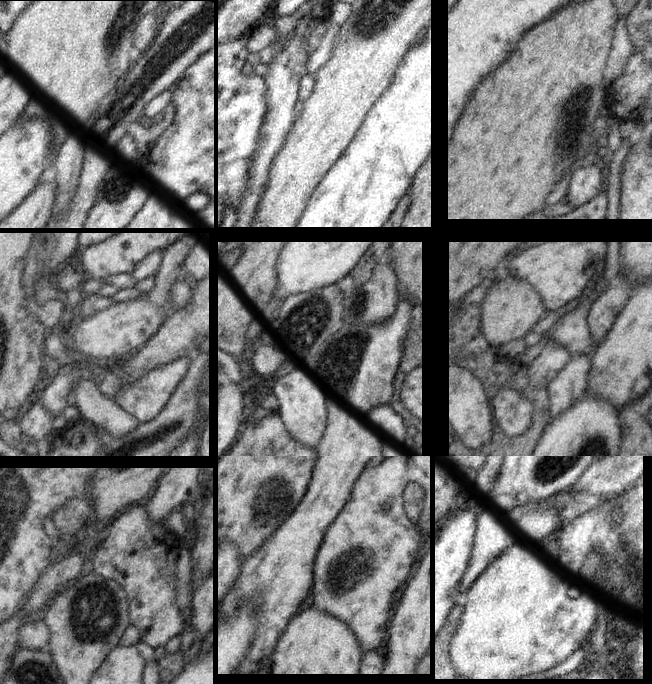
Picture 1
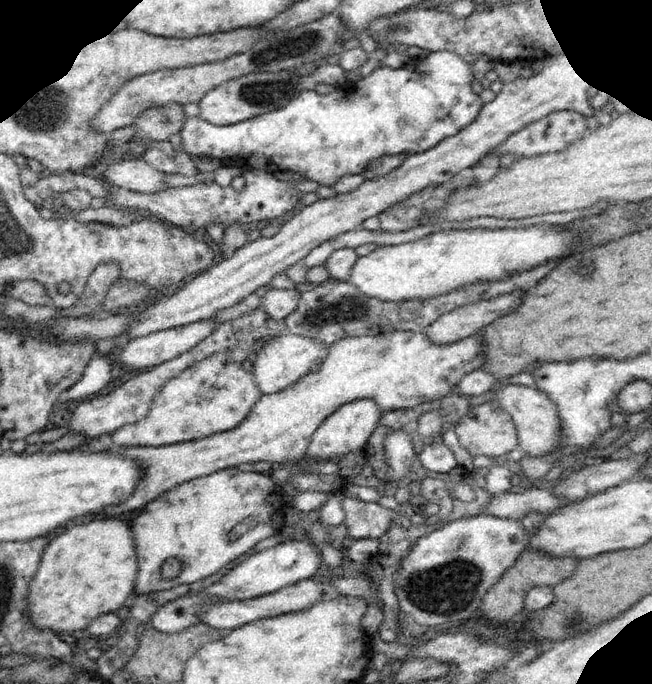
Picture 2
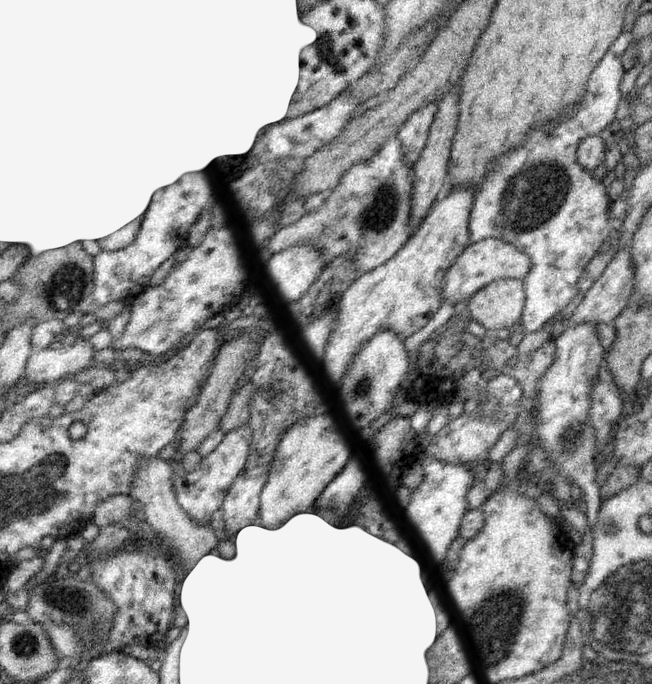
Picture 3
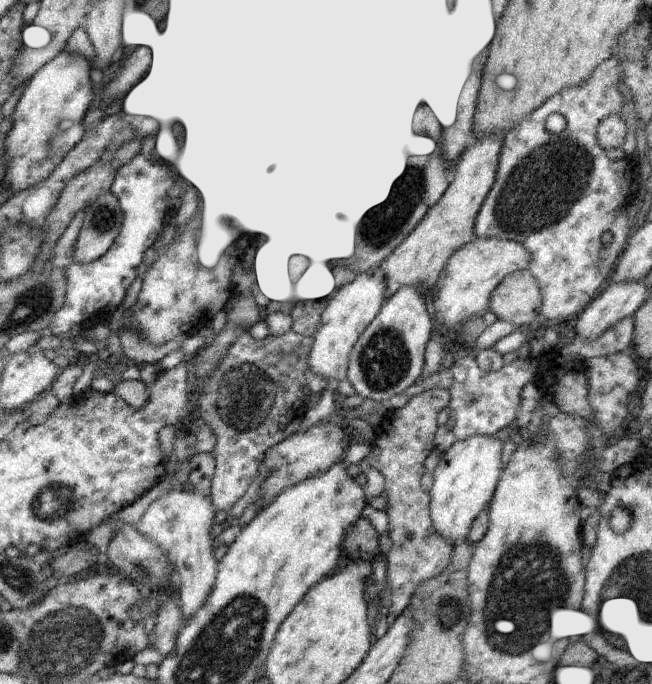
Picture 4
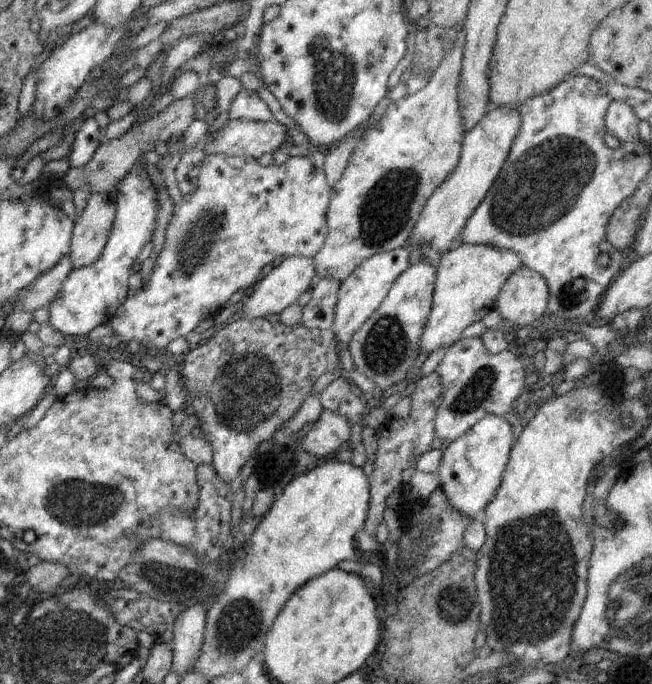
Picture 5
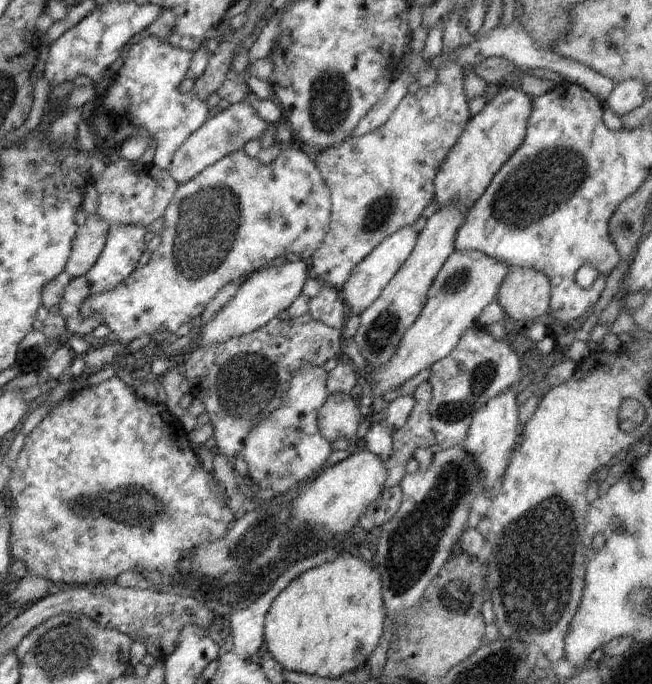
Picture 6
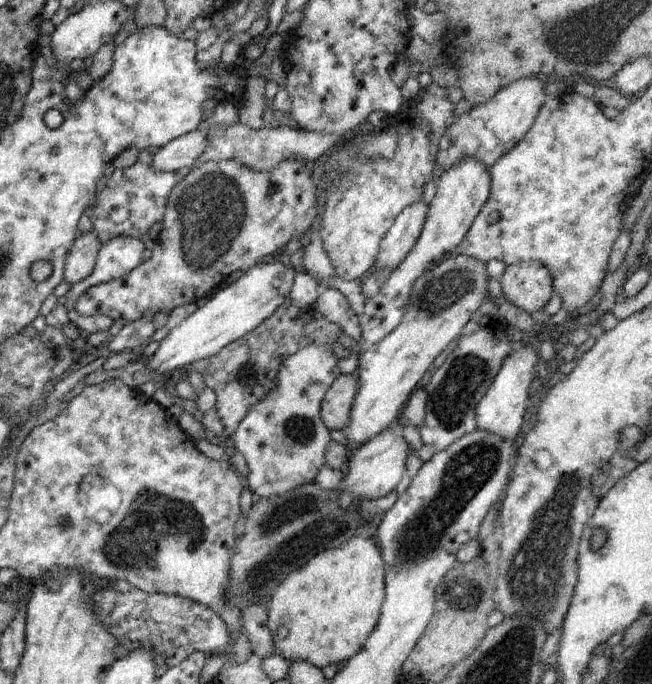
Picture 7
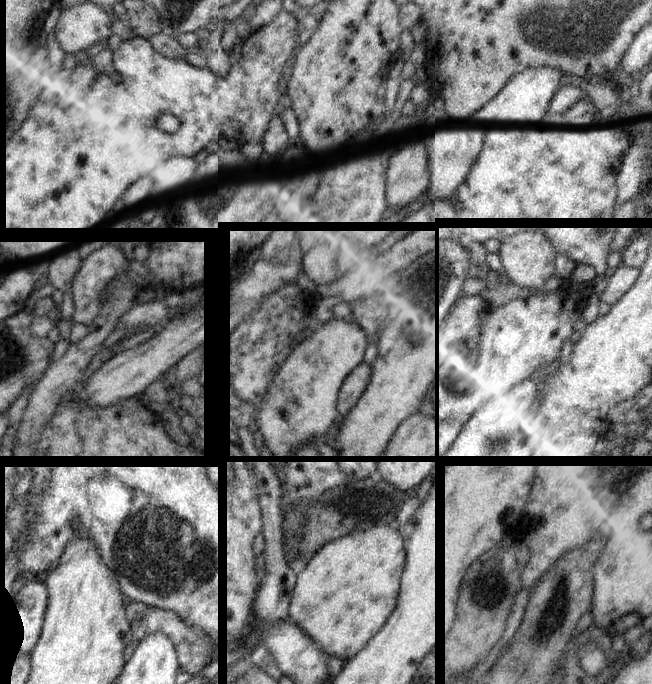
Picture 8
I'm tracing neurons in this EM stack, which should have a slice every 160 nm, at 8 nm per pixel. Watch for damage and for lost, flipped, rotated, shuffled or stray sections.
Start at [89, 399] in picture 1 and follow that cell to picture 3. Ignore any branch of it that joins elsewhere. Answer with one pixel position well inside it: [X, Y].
[153, 483]

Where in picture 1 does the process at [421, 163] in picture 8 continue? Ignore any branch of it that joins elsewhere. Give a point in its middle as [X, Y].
[302, 403]

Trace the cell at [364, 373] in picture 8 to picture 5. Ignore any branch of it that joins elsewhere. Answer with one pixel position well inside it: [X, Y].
[330, 433]

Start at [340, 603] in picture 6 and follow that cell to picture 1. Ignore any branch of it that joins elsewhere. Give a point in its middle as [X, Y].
[317, 666]

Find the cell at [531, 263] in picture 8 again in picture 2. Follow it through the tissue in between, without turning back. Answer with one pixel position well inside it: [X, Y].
[487, 430]

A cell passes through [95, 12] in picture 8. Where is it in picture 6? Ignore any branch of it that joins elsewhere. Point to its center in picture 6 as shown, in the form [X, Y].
[97, 42]

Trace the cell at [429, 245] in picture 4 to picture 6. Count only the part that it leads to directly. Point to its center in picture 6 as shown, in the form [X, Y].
[493, 136]

